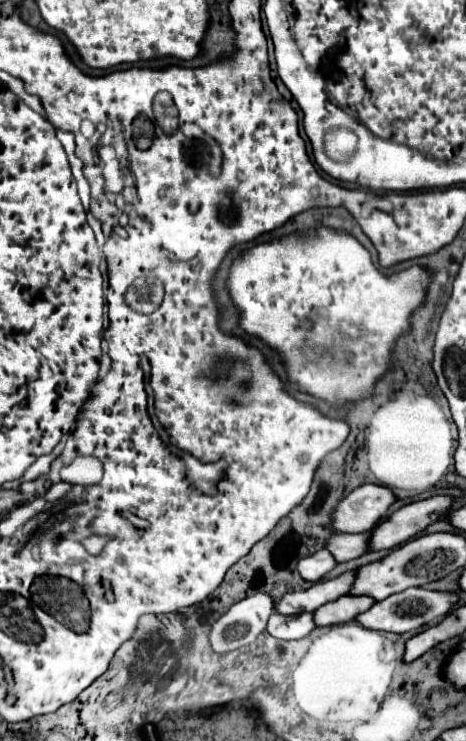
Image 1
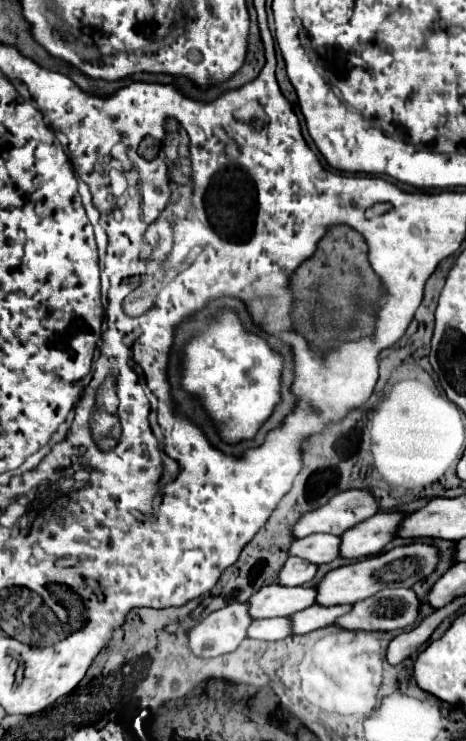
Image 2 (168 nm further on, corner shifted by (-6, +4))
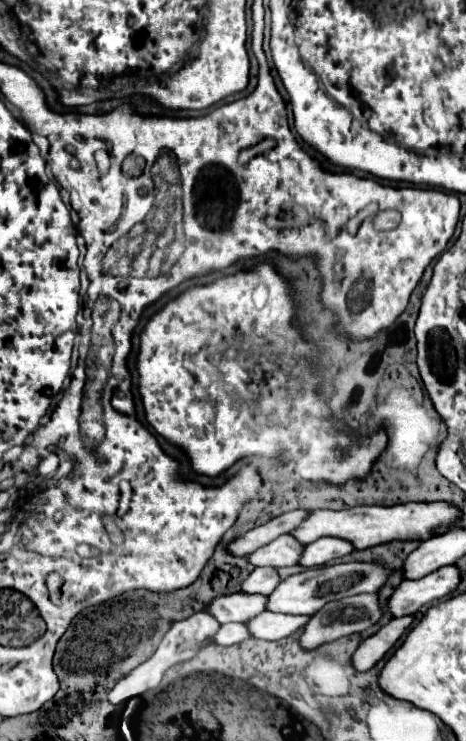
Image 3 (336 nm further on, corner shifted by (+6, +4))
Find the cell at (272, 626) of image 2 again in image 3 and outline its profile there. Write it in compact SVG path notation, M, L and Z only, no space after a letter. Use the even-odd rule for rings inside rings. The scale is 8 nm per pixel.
M226 623L226 625L220 627L214 643L234 645L234 643L242 643L246 639L252 639L252 633L248 631L248 625L244 625L244 623Z

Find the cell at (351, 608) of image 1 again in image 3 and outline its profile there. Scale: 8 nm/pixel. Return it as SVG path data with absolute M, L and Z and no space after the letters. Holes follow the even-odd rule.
M264 611L256 615L256 619L248 621L248 627L256 639L278 641L294 635L308 621L310 621L310 615L286 615L286 613Z

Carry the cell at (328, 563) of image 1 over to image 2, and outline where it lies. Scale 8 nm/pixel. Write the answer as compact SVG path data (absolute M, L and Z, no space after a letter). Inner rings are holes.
M290 557L290 559L284 563L284 567L282 567L282 571L280 571L276 583L278 583L278 585L284 585L284 587L306 585L308 581L314 579L316 569L318 569L318 565L314 565L314 563L308 563L308 561L298 559L298 557Z

